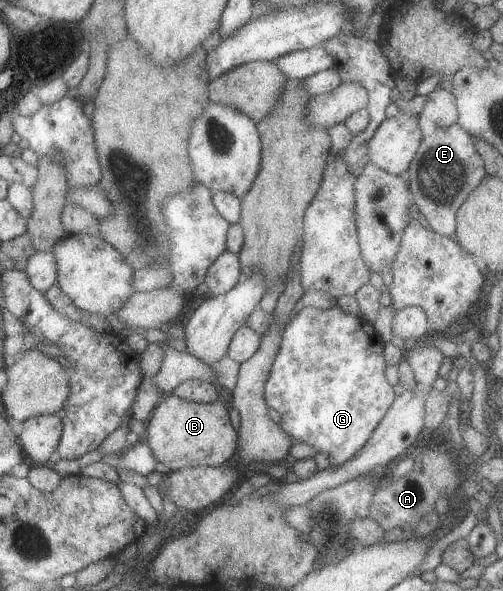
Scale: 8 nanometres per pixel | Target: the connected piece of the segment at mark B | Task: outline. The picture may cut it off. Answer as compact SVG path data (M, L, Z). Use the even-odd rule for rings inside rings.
M191 379L177 386L173 395L162 399L146 425L146 441L155 460L172 470L231 463L239 449L239 431L231 422L229 410L217 398L215 384Z

